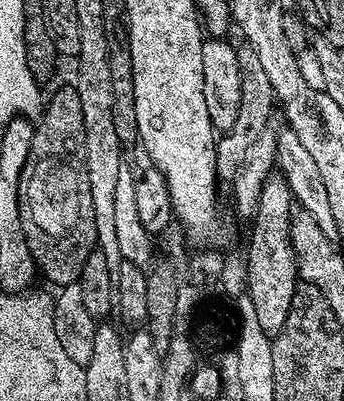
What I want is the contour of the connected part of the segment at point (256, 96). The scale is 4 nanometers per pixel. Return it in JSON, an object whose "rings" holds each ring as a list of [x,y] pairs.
{"rings":[[[241,45],[237,47],[237,56],[239,57],[239,69],[241,70],[242,90],[241,99],[239,100],[239,114],[235,125],[231,125],[229,131],[224,132],[217,139],[217,178],[222,184],[232,185],[235,177],[239,174],[239,169],[242,168],[242,163],[246,162],[247,149],[251,147],[254,142],[267,135],[270,130],[269,118],[273,115],[273,107],[275,111],[275,104],[277,103],[277,95],[271,89],[271,80],[267,77],[267,73],[263,73],[263,65],[259,63],[259,56],[255,53],[255,49],[248,45]]]}

